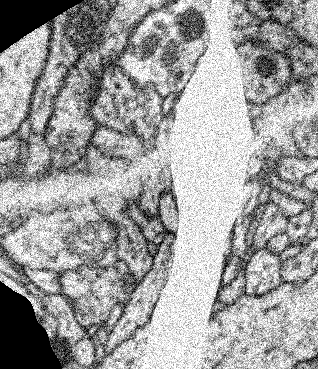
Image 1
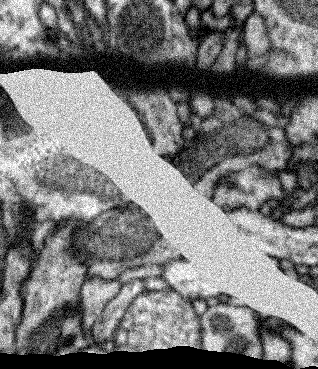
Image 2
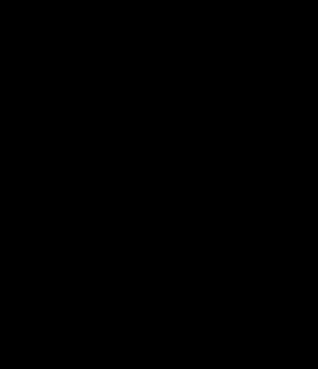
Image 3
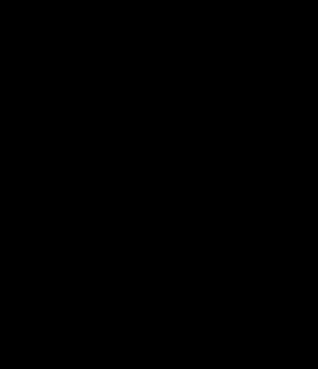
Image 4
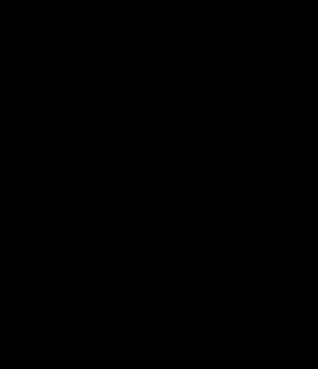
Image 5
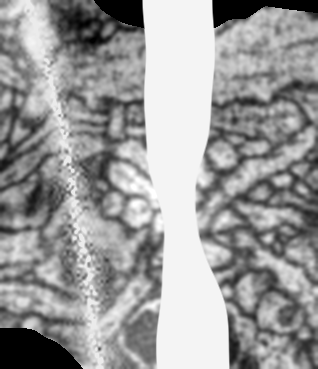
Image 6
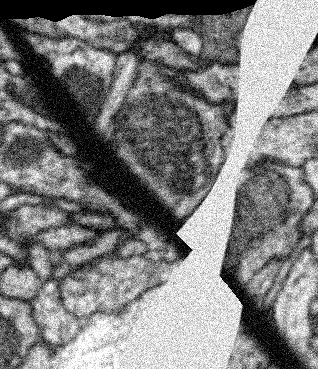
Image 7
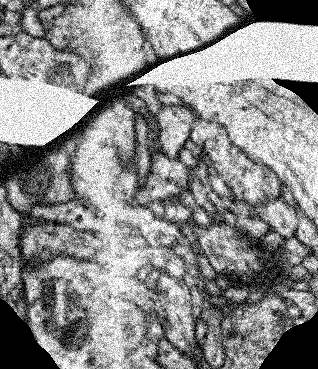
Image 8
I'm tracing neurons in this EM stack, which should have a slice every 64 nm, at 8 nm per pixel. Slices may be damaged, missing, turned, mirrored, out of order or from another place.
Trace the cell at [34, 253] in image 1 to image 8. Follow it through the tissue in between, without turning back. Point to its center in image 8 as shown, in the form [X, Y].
[28, 62]

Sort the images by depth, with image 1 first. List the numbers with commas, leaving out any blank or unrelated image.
1, 8, 6, 7, 2

